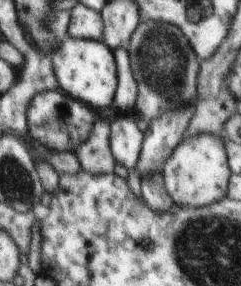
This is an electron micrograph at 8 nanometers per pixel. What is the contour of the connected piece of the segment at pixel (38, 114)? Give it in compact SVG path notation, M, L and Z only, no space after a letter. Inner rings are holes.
M60 89L37 93L27 111L28 132L49 151L75 152L88 137L96 123L97 113L86 104L75 100Z

